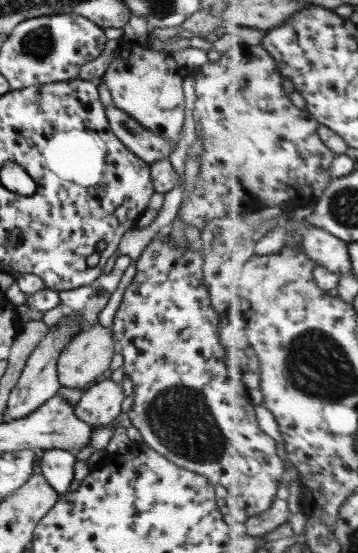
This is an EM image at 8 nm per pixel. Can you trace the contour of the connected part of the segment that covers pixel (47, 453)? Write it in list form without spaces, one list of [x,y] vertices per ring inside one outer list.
[[[61,448],[45,449],[39,456],[42,475],[56,493],[64,494],[73,480],[74,453]]]

